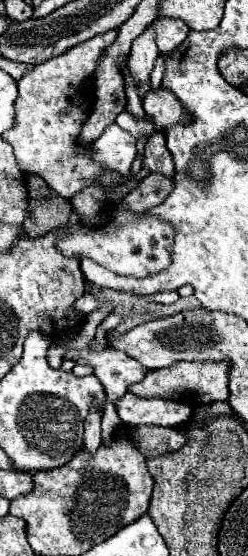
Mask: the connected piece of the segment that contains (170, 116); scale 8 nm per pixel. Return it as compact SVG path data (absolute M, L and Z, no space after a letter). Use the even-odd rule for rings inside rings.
M163 88L157 90L157 92L149 90L145 100L143 100L143 108L153 118L159 132L165 132L169 126L187 120L179 100L171 92L167 92Z

